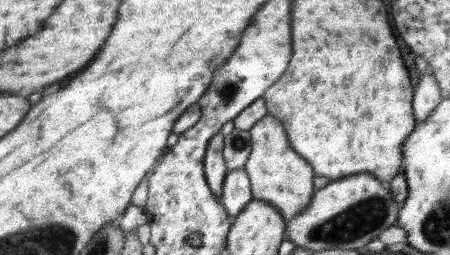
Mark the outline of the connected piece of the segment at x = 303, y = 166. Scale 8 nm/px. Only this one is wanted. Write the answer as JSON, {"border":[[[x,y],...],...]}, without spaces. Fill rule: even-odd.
{"border":[[[267,114],[252,125],[249,133],[252,151],[243,168],[248,173],[254,199],[269,202],[269,205],[280,209],[285,220],[298,216],[311,204],[315,195],[313,187],[316,172],[312,164],[291,146],[282,121],[272,115]]]}

